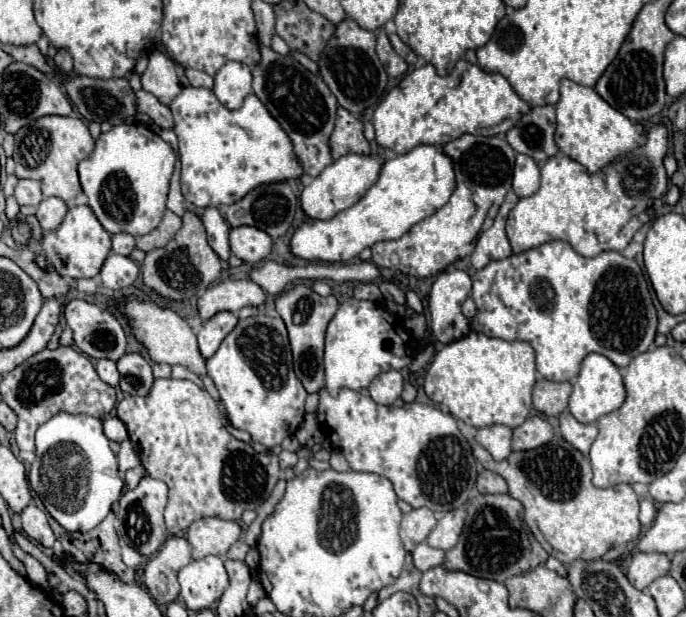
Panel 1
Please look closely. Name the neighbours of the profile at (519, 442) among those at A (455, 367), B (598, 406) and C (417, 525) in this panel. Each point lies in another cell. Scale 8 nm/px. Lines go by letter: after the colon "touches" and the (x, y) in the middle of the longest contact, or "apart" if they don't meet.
A: touches (523, 421)
B: apart
C: apart

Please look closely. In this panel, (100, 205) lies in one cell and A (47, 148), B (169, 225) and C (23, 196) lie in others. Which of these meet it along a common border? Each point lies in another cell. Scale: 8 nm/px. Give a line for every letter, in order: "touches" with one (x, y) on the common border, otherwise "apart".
A: touches (78, 166)
B: touches (154, 228)
C: apart

